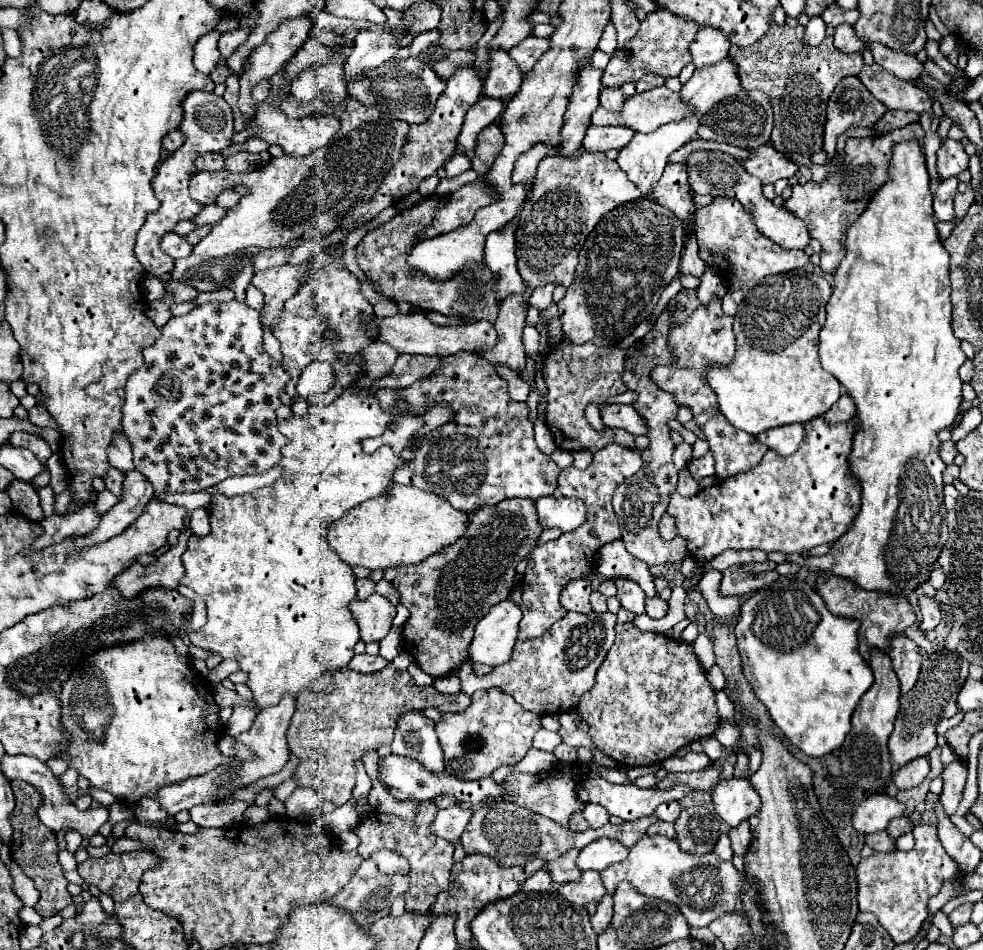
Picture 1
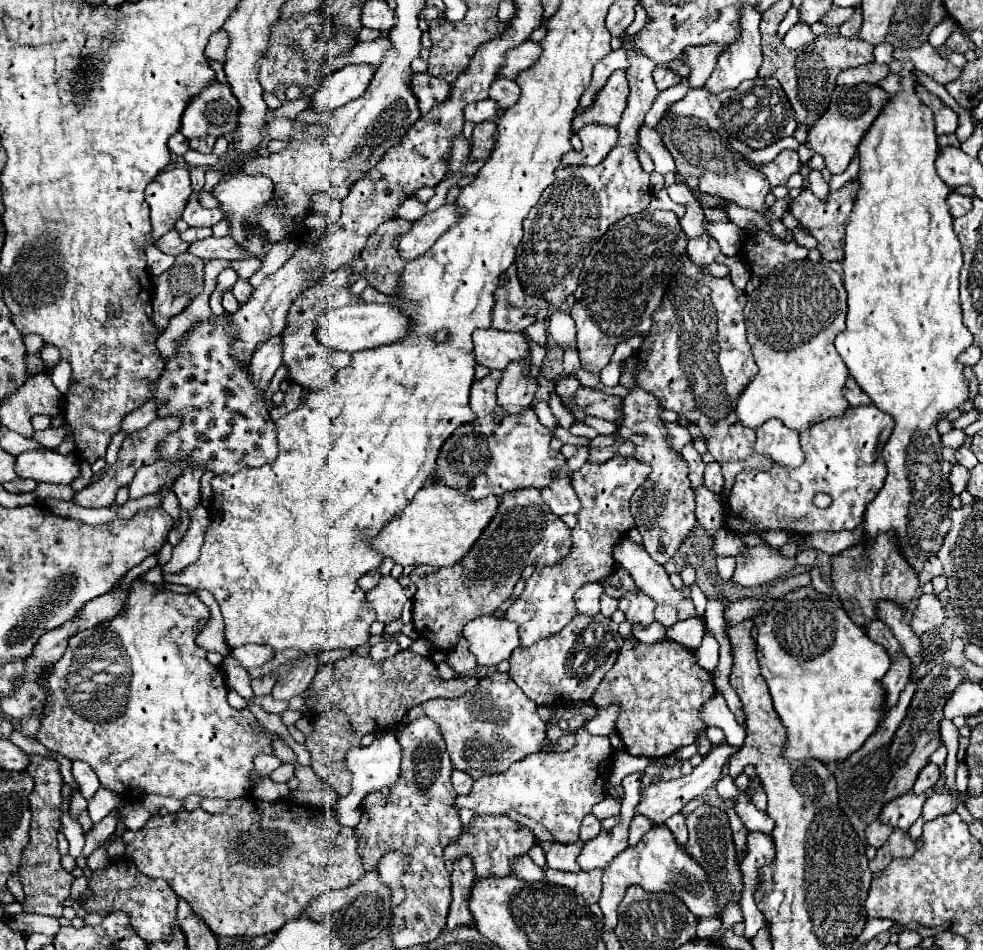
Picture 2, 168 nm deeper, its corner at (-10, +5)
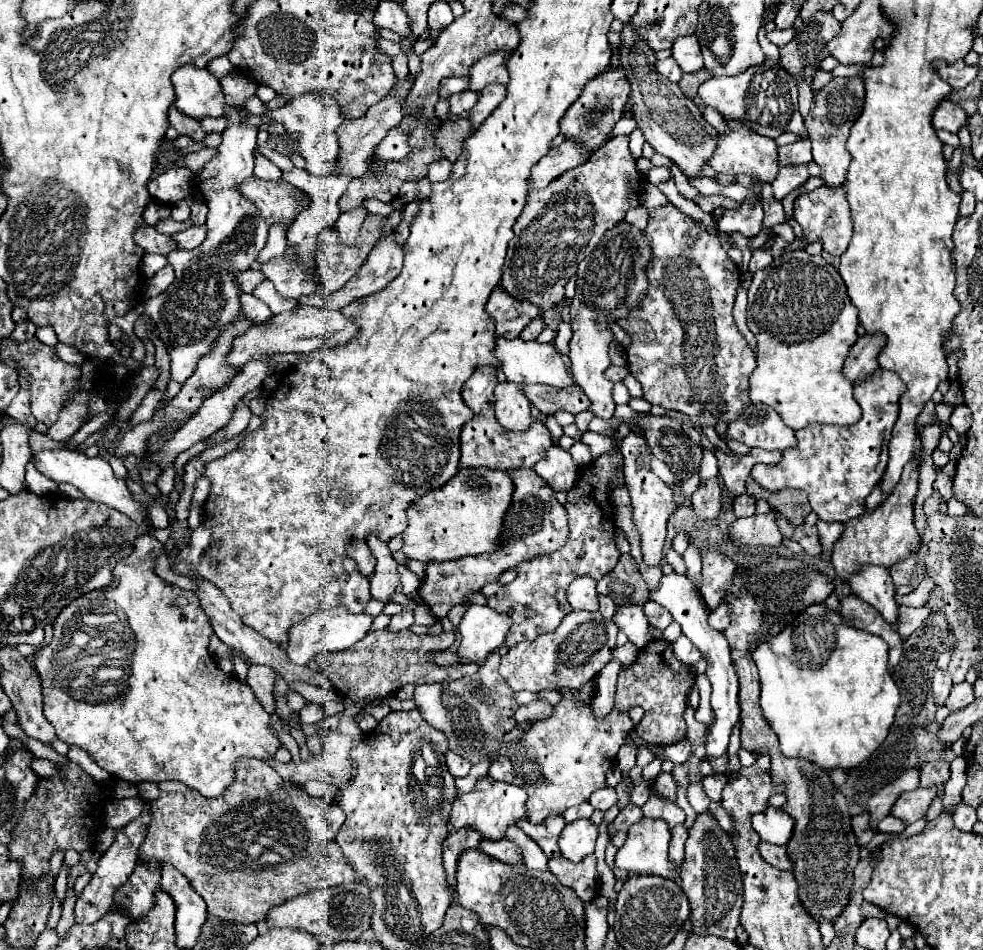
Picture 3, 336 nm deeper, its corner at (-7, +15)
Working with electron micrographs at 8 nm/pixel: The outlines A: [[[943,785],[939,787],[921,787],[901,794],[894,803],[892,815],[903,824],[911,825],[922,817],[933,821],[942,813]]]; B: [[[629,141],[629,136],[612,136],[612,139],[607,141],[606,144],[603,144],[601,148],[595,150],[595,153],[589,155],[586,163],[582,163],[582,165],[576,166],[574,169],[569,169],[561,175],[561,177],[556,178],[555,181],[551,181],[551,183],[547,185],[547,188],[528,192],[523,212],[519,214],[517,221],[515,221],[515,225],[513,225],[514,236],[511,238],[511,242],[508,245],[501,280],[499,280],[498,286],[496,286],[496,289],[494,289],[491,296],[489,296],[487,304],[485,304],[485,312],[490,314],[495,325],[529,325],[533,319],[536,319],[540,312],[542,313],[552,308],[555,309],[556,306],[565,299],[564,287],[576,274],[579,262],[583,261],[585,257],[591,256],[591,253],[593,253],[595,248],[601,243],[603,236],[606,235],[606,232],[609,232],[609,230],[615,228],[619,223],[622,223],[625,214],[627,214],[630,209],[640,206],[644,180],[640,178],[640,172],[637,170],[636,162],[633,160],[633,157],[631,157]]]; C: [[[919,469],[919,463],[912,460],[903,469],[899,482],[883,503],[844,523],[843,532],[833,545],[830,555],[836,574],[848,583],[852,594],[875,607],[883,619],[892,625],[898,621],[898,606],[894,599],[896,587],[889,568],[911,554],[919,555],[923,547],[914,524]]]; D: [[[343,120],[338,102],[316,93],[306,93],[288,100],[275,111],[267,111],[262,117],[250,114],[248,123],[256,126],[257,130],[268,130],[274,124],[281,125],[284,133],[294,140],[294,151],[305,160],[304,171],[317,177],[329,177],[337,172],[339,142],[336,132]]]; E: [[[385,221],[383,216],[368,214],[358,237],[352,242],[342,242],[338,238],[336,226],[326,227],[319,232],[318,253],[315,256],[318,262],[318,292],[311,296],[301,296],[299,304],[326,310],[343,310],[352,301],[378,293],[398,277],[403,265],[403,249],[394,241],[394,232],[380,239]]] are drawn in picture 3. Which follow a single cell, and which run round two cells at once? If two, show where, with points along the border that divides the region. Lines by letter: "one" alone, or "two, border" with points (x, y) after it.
A: two, border (937, 787), (936, 795), (924, 813), (926, 816)
B: two, border (498, 286), (513, 297), (534, 304), (540, 311)
C: two, border (888, 568), (886, 566), (865, 563), (848, 578), (847, 582)
D: one
E: two, border (380, 239), (367, 254), (366, 259), (358, 270), (339, 288), (329, 290), (319, 283)

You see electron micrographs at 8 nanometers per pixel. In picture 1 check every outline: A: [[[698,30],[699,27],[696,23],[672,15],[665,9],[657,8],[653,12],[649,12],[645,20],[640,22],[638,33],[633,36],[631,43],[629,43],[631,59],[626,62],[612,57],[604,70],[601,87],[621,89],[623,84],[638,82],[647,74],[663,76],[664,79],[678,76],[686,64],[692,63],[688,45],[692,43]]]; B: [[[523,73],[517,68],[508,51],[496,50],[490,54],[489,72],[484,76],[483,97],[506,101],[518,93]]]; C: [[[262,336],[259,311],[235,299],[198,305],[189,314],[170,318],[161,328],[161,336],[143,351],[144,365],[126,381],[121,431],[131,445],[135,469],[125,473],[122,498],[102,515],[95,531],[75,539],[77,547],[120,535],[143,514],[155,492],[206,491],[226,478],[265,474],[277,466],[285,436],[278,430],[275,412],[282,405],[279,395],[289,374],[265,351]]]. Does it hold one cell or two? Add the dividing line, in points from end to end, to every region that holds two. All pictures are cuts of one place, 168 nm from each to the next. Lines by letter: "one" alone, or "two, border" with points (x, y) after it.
A: one
B: one
C: two, border (134, 469), (148, 481), (155, 491)

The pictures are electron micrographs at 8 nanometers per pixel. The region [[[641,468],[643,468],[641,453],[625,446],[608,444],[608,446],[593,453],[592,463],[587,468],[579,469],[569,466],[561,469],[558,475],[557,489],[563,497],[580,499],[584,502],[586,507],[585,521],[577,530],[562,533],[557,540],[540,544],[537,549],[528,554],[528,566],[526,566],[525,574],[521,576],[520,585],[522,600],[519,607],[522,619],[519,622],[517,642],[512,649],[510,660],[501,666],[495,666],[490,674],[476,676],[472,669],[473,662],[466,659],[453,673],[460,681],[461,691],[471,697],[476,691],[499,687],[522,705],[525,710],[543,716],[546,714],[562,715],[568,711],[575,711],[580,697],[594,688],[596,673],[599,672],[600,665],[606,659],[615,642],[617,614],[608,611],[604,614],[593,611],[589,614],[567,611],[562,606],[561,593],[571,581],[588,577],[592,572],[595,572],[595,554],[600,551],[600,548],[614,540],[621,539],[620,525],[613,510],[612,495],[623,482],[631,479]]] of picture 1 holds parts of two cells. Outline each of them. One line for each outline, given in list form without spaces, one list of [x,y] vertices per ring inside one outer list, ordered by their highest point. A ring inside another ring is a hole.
[[[608,444],[593,453],[592,463],[585,469],[569,466],[558,475],[557,489],[563,497],[580,499],[586,507],[585,521],[577,530],[562,533],[560,538],[549,541],[527,556],[528,566],[521,576],[522,600],[519,604],[522,619],[519,622],[517,641],[539,638],[555,622],[566,616],[567,610],[561,603],[561,593],[568,583],[590,576],[595,572],[595,554],[605,544],[621,539],[618,520],[613,510],[612,495],[627,479],[631,479],[643,468],[641,453],[625,446]]]
[[[567,611],[566,616],[555,622],[544,635],[530,640],[517,641],[512,649],[512,655],[508,662],[501,666],[495,666],[484,676],[476,676],[473,672],[473,662],[466,659],[462,665],[454,670],[457,679],[460,681],[461,691],[472,696],[476,691],[499,687],[502,691],[512,697],[525,710],[543,716],[546,714],[565,714],[568,711],[575,711],[580,697],[591,691],[596,685],[596,673],[599,672],[600,665],[606,659],[610,648],[615,642],[615,626],[617,624],[617,614],[606,611],[604,614],[593,612],[581,614]]]

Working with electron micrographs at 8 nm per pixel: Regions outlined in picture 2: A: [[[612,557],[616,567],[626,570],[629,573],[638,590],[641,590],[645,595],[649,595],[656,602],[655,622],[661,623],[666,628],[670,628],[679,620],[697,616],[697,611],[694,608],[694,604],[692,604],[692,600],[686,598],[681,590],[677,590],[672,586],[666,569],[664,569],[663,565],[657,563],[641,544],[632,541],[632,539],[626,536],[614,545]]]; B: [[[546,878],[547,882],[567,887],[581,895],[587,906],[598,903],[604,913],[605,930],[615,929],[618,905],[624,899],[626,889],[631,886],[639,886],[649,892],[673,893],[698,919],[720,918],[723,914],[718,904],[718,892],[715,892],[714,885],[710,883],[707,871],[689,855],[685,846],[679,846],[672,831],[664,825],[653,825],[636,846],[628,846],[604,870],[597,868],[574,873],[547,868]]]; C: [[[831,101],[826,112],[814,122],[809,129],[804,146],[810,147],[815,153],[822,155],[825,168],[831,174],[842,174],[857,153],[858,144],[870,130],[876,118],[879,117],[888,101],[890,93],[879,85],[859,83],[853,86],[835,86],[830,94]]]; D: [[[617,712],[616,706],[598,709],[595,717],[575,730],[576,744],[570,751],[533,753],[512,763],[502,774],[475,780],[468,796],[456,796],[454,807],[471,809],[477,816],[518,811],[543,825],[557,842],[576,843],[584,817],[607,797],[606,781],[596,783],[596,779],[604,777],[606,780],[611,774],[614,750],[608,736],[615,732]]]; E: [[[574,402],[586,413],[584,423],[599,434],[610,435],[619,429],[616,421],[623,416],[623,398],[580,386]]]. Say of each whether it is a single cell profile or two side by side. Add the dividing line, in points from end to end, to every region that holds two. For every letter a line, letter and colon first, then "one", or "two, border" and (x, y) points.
A: two, border (657, 604), (665, 602), (675, 606), (679, 619)
B: two, border (603, 870), (601, 886), (598, 902)
C: one
D: two, border (581, 728), (583, 727), (594, 735), (607, 736)
E: two, border (586, 414), (601, 418), (615, 422)

